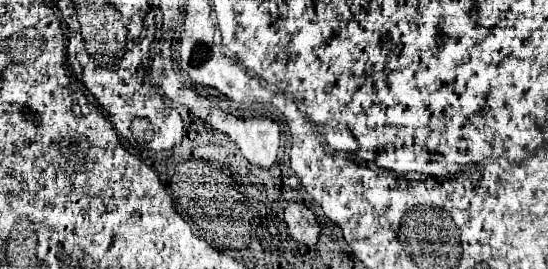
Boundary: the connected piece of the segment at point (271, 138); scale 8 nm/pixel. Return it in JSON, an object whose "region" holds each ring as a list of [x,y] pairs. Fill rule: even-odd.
{"region":[[[216,112],[212,128],[216,128],[218,132],[230,136],[232,142],[236,142],[236,146],[240,148],[242,156],[250,160],[250,164],[270,168],[278,162],[280,128],[274,120],[270,120],[270,118],[238,118],[238,116],[232,116],[232,114],[226,114],[226,112]]]}

